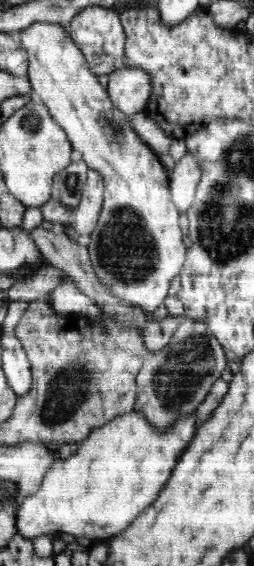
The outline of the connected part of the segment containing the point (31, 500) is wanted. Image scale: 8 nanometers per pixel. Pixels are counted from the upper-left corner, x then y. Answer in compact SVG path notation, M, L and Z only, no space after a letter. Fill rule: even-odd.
M131 410L106 425L96 428L88 439L79 443L76 455L69 459L56 459L46 473L42 486L36 493L26 496L18 509L17 535L30 541L36 537L53 537L58 533L68 533L77 537L87 537L93 542L108 539L134 522L142 511L154 504L162 489L170 479L178 460L192 445L198 429L197 414L180 417L166 429L157 429L140 410Z

